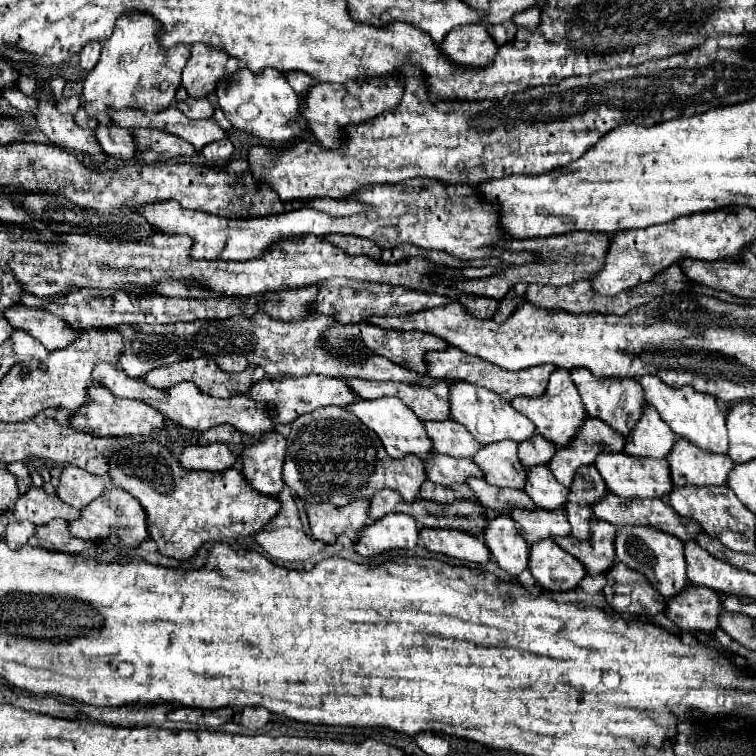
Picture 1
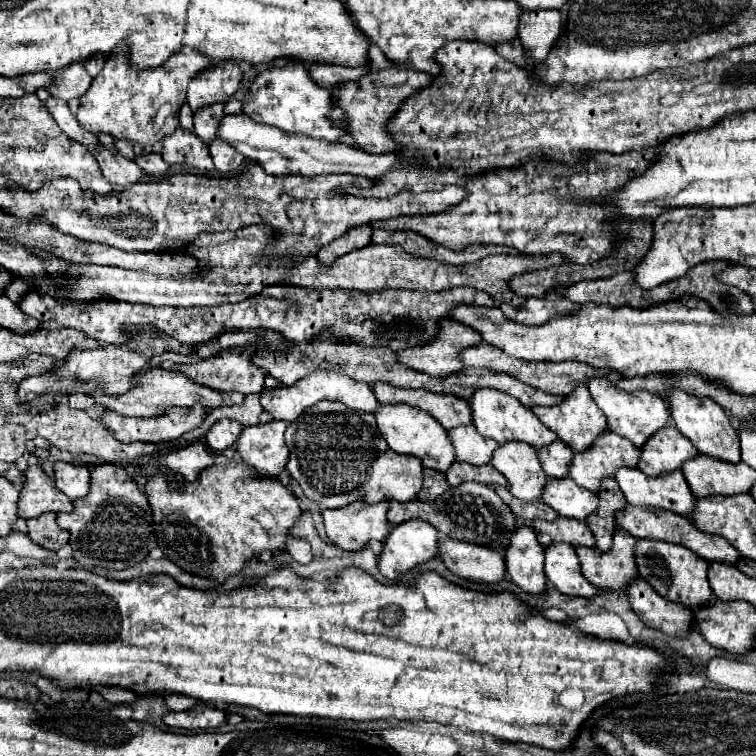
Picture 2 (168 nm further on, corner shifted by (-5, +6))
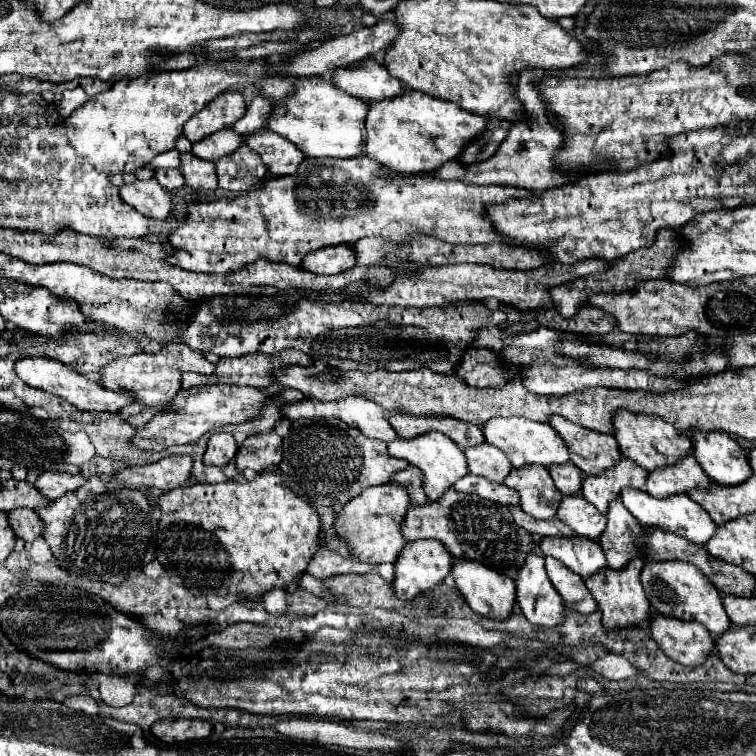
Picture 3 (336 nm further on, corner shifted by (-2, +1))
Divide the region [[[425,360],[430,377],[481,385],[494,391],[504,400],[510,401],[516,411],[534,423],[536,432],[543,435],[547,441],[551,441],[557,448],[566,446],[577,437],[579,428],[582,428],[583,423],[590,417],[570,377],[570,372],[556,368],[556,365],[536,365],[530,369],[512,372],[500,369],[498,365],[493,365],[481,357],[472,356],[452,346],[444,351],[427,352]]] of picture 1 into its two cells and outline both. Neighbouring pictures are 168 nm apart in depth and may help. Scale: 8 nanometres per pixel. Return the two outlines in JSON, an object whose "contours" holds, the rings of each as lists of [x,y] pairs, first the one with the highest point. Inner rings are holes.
{"contours":[[[[449,346],[444,351],[427,352],[425,356],[428,365],[428,376],[435,378],[448,378],[448,380],[456,380],[460,382],[468,382],[475,385],[486,387],[490,391],[494,391],[504,400],[513,401],[516,397],[541,397],[547,390],[547,384],[556,365],[544,364],[530,367],[530,369],[522,369],[512,372],[506,369],[500,369],[498,365],[493,365],[489,361],[485,361],[481,357],[472,356],[461,351],[458,348]]],[[[556,368],[547,384],[547,390],[541,397],[516,397],[510,402],[516,411],[522,413],[530,419],[535,427],[536,432],[543,435],[547,441],[557,448],[562,448],[579,434],[579,428],[590,417],[585,409],[583,401],[580,399],[580,393],[574,381],[570,377],[570,372],[566,369]]]]}

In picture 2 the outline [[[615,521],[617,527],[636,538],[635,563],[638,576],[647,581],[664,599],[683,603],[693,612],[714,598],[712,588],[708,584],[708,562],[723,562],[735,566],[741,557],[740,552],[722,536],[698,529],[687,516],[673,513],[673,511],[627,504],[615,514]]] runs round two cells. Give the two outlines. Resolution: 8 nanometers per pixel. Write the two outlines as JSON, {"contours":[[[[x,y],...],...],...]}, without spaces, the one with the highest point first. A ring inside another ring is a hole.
{"contours":[[[[627,504],[615,514],[615,521],[617,527],[629,535],[633,535],[634,538],[658,539],[659,541],[676,543],[694,551],[696,555],[707,562],[723,562],[735,566],[741,557],[740,552],[722,536],[698,529],[687,516],[673,513],[673,511]]],[[[636,538],[635,563],[638,576],[647,581],[660,596],[683,603],[693,612],[714,598],[708,584],[708,562],[686,547],[658,539]]]]}

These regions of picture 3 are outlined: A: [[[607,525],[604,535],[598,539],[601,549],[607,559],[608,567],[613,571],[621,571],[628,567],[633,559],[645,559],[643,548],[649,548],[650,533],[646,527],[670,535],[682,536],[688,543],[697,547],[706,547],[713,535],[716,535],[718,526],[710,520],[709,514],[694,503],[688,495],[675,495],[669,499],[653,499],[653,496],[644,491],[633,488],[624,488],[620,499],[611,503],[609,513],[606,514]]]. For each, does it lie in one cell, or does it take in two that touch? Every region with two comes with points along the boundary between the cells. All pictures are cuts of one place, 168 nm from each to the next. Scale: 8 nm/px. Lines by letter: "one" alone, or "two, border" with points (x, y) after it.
A: two, border (620, 499), (624, 507), (645, 527)

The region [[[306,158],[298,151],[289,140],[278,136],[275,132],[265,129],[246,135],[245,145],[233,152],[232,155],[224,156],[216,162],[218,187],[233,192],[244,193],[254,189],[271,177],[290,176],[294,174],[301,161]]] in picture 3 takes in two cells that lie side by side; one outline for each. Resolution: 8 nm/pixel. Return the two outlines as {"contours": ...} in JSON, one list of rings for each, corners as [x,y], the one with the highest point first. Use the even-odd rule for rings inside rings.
{"contours":[[[[269,129],[246,135],[245,145],[261,156],[271,177],[294,174],[306,158],[289,140]]],[[[246,145],[219,159],[215,167],[218,187],[227,191],[244,193],[270,178],[261,156]]]]}

